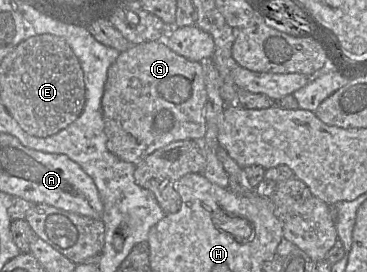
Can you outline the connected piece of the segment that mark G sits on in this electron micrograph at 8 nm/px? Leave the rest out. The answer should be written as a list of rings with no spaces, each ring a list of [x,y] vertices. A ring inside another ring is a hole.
[[[159,41],[131,45],[119,54],[108,69],[101,101],[107,149],[120,160],[137,166],[154,151],[172,142],[200,142],[206,135],[206,102],[207,92],[201,62],[189,60]]]

